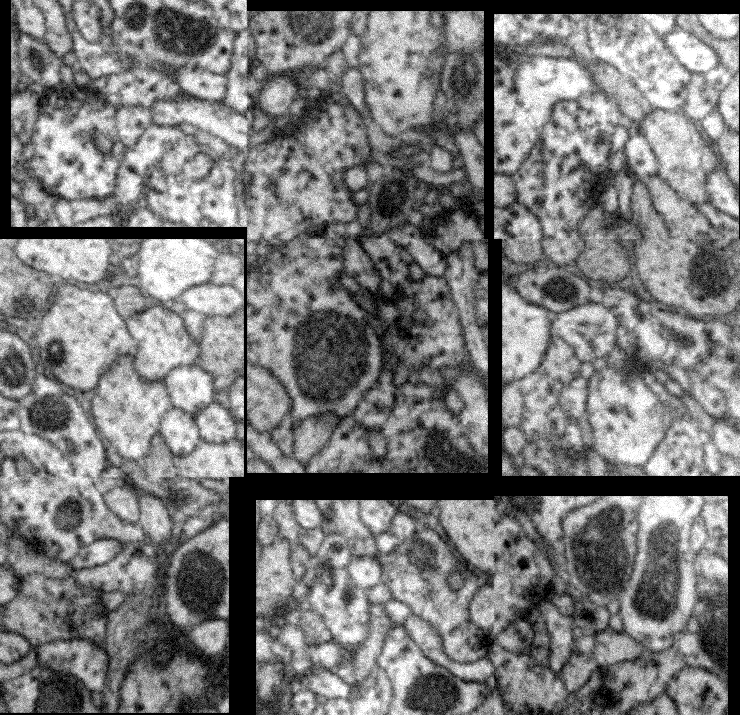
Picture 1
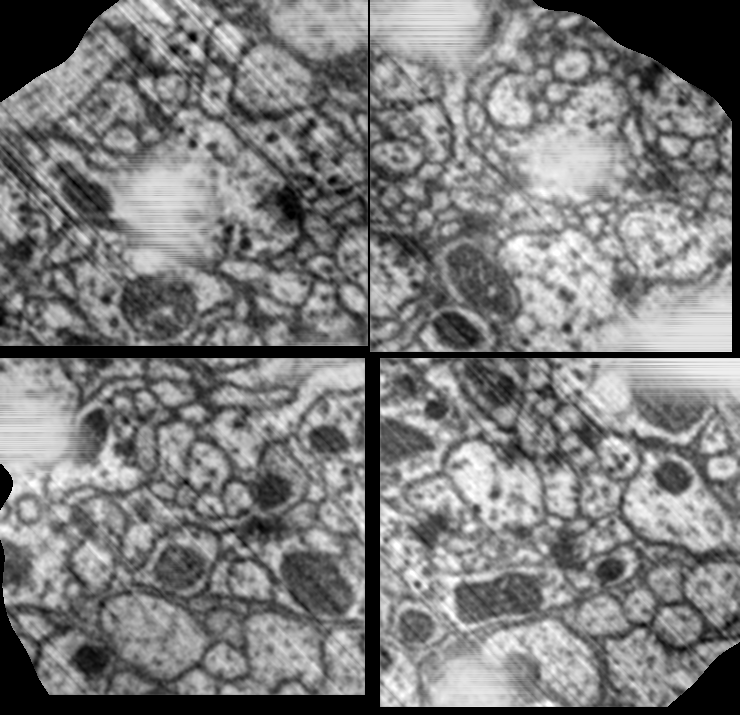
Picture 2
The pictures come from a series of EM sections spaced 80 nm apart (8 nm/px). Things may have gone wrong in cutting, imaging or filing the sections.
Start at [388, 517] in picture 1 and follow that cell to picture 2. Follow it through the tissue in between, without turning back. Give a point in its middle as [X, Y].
[248, 580]

